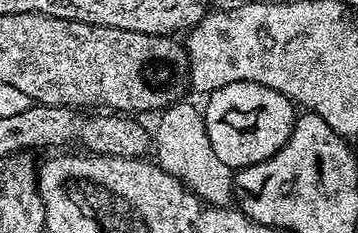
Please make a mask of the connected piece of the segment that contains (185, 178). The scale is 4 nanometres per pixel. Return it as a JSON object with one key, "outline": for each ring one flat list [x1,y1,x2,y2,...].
{"outline":[[176,102,158,117,159,125,153,128,153,148,159,157,157,163,173,178,190,188,204,204,227,206,233,200,233,170,217,158,205,130,203,113,191,104]]}

